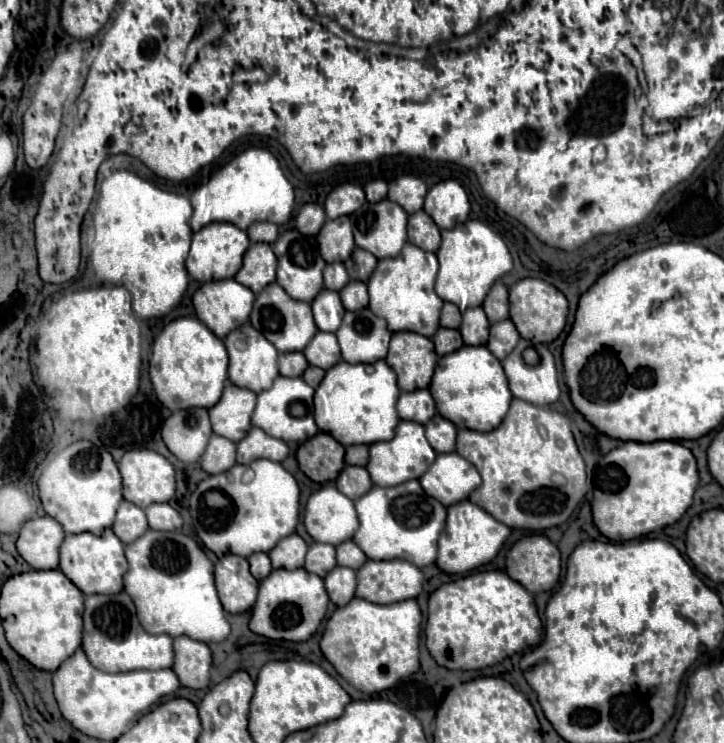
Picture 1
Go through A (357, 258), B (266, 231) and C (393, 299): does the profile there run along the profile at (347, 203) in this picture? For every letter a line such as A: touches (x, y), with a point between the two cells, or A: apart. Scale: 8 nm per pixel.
A: apart
B: apart
C: apart

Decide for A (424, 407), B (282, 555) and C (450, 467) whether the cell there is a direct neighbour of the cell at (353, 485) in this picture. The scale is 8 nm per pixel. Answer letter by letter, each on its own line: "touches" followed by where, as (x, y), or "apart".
A: apart
B: apart
C: apart

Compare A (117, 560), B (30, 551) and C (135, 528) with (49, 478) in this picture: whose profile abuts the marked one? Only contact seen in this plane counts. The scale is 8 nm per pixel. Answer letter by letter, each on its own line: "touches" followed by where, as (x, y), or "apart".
A: touches (89, 532)
B: touches (59, 523)
C: touches (115, 515)

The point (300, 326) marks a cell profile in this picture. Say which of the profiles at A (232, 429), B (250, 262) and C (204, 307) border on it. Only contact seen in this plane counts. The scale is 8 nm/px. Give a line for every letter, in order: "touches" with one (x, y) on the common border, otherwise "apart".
A: apart
B: touches (265, 287)
C: touches (252, 308)

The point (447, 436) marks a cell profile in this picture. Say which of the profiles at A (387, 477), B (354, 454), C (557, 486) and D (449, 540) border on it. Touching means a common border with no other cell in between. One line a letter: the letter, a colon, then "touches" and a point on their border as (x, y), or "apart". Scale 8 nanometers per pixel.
A: touches (428, 440)
B: apart
C: touches (455, 440)
D: apart

